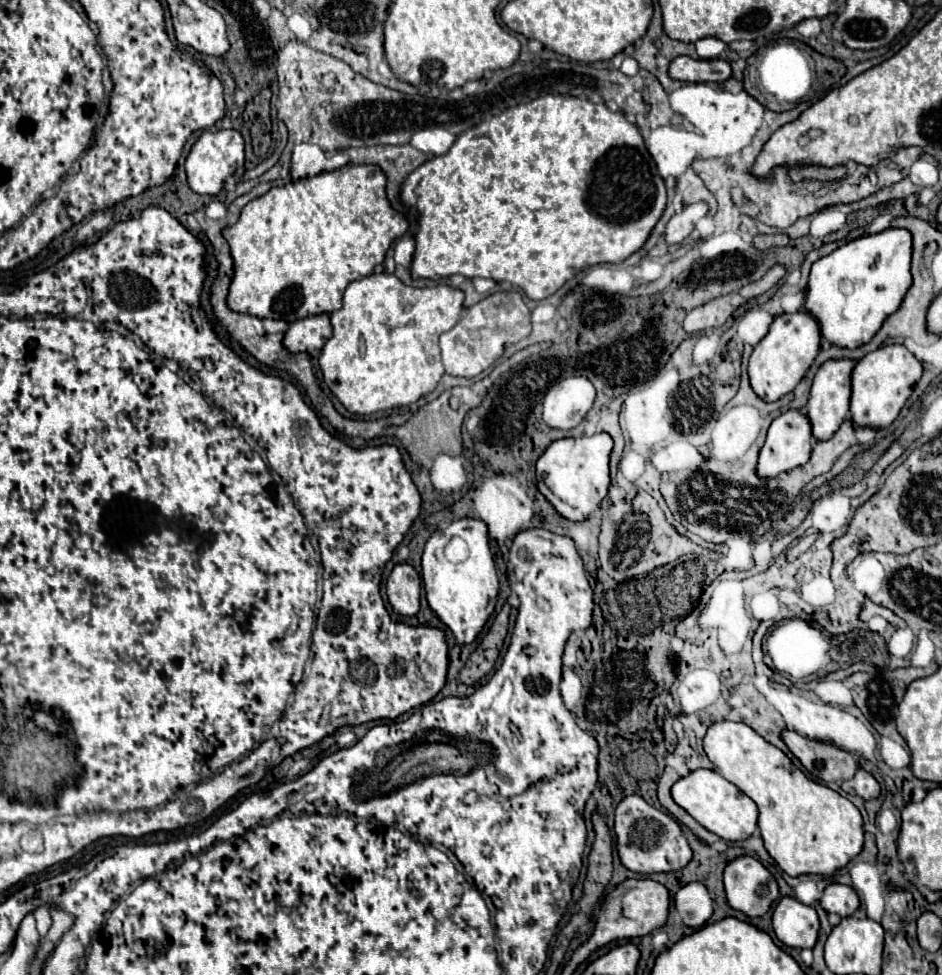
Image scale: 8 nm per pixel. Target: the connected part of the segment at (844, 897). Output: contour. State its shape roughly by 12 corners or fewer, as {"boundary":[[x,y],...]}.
{"boundary":[[830,883],[820,905],[828,913],[848,917],[858,909],[850,885]]}

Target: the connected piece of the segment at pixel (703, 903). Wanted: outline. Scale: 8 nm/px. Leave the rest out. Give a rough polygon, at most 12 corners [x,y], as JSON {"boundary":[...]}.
{"boundary":[[698,881],[680,887],[674,905],[684,925],[702,927],[712,915],[708,889]]}

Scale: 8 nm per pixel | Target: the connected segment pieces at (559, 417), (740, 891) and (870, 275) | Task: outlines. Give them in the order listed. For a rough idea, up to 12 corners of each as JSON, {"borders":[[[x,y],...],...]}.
{"borders":[[[584,375],[564,377],[544,395],[548,427],[572,429],[596,389]],[[748,855],[726,865],[730,907],[762,917],[780,895],[774,875]],[[890,227],[812,265],[804,309],[838,347],[870,341],[910,285]]]}

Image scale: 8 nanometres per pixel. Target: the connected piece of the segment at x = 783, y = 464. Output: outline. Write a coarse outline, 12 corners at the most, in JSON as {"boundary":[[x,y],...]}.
{"boundary":[[800,409],[778,415],[758,459],[760,477],[806,465],[812,423]]}

